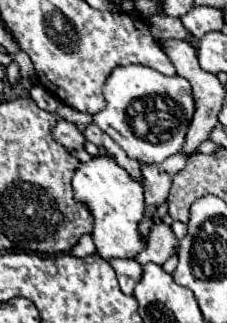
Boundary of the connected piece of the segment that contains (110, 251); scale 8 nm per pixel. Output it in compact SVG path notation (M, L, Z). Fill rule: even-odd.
M97 154L87 162L81 162L73 176L73 194L77 202L83 202L93 214L93 240L97 254L109 258L135 258L147 244L139 234L139 222L143 218L143 188L131 174L115 160L113 154Z

